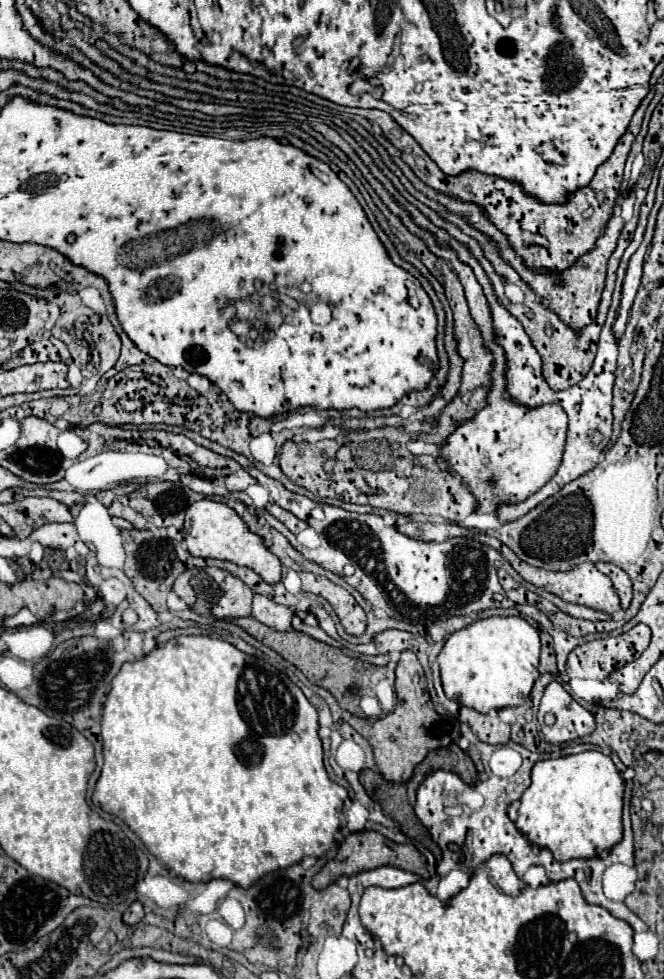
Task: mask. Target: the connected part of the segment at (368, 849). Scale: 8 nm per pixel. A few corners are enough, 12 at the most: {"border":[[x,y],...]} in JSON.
{"border":[[348,834],[314,878],[322,890],[340,876],[396,866],[428,878],[420,852],[386,836]]}

